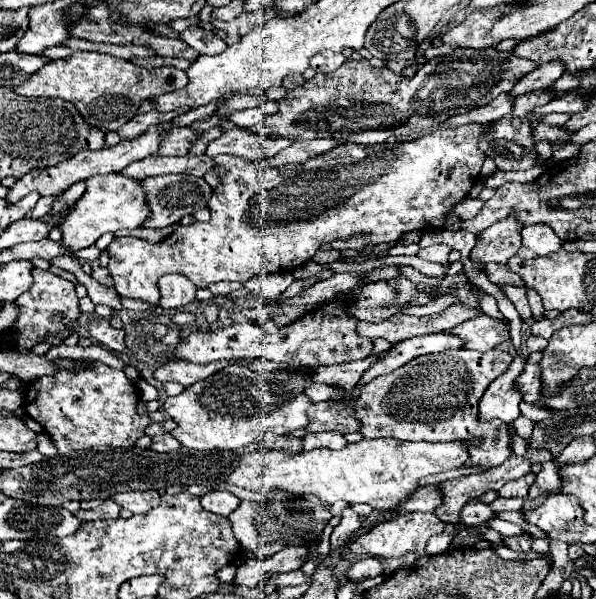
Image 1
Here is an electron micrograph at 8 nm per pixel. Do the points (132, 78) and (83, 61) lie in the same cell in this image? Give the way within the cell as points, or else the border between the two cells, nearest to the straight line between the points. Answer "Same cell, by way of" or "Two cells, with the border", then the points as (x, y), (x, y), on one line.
Same cell, by way of (98, 75)

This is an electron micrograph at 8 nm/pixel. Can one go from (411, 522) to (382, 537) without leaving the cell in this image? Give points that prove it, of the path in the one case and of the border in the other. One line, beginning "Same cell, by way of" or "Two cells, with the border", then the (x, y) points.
Same cell, by way of (388, 538)

